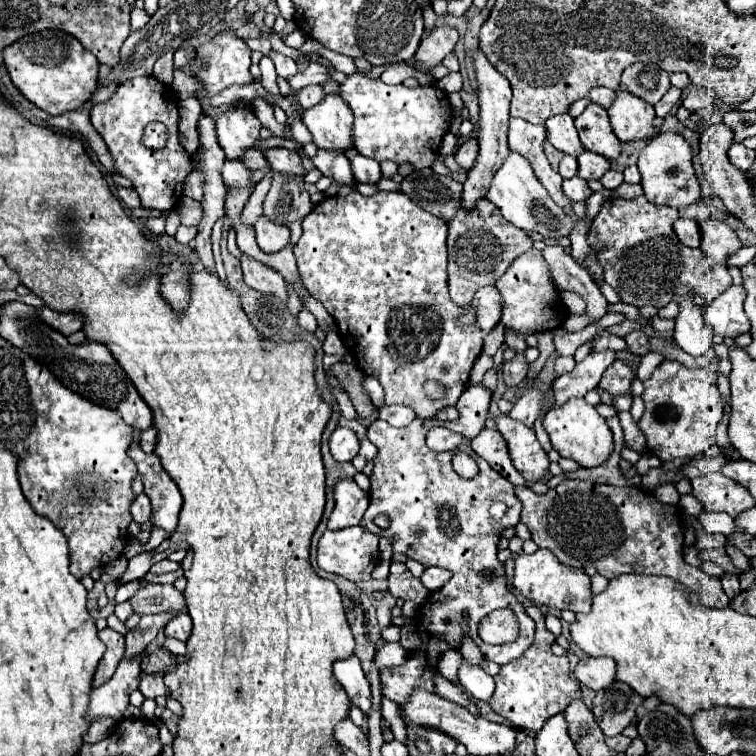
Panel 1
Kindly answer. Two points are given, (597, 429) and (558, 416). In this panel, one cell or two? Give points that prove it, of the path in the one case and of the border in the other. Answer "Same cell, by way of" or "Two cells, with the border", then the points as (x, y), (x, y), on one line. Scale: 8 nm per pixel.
Same cell, by way of (578, 429)

